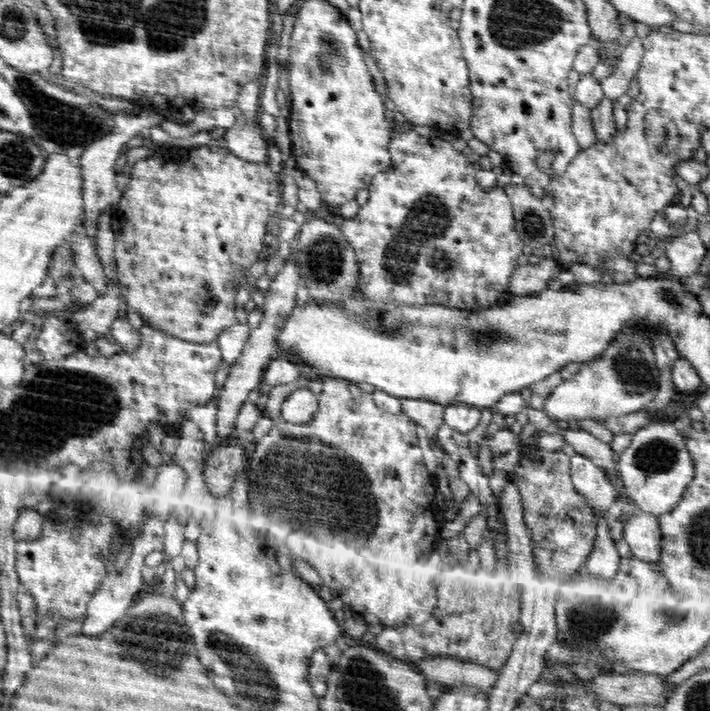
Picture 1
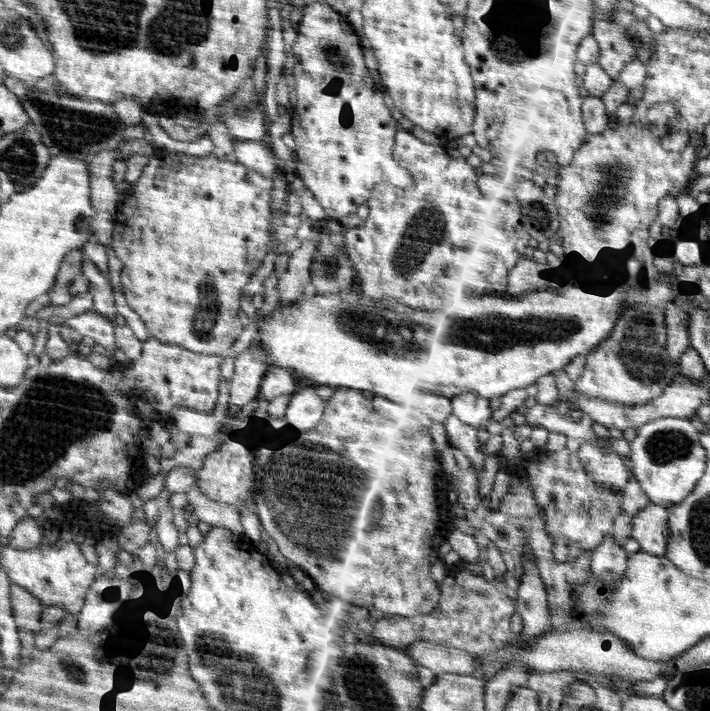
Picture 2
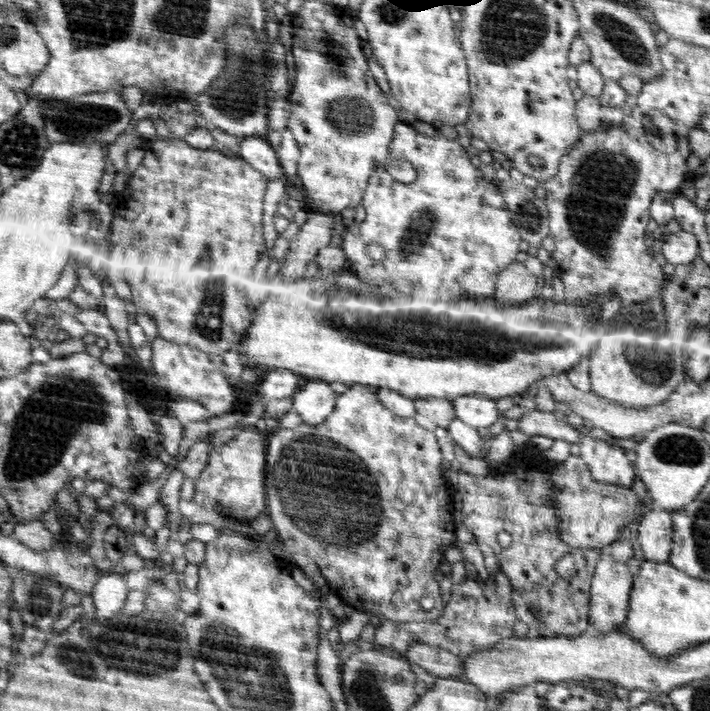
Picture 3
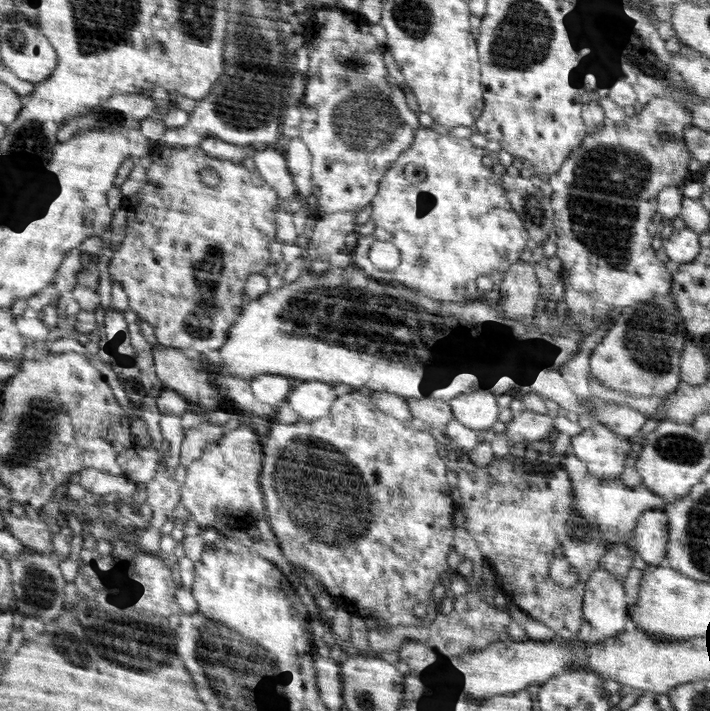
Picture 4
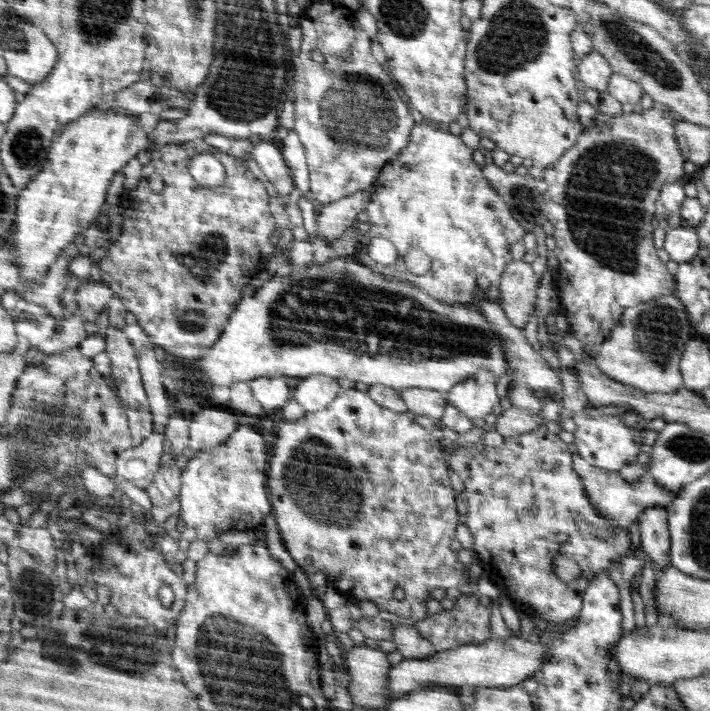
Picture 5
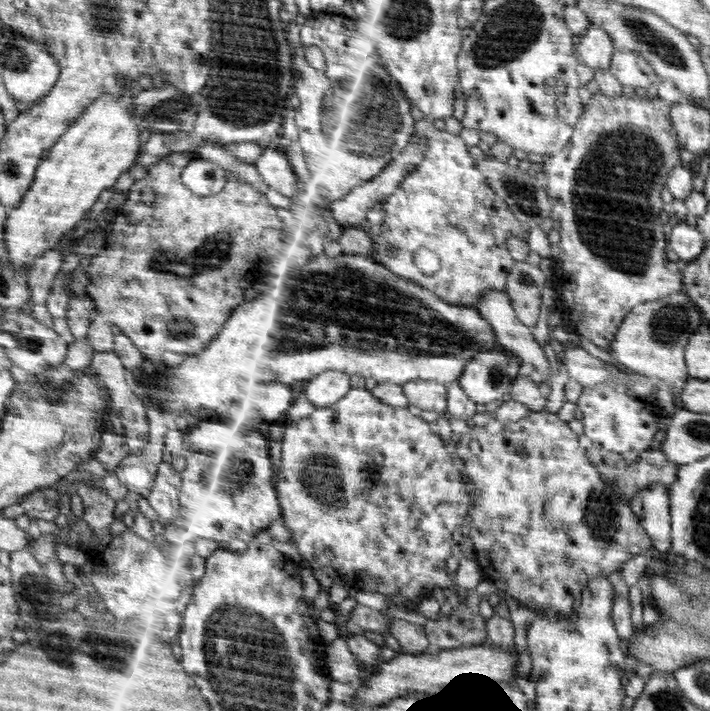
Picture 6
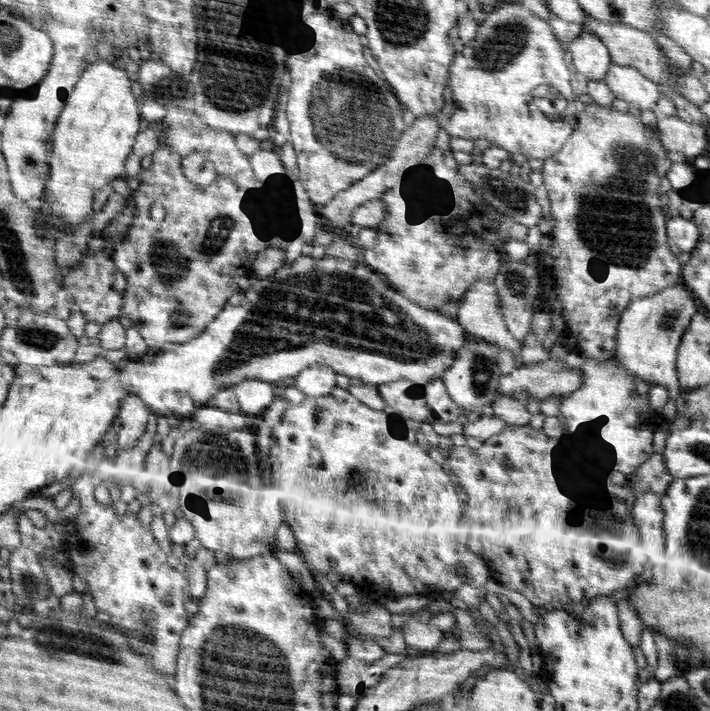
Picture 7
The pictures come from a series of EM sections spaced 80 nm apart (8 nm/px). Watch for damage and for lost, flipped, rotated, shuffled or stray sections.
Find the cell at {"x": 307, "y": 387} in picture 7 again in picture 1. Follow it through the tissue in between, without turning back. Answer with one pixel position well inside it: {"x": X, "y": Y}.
{"x": 303, "y": 405}

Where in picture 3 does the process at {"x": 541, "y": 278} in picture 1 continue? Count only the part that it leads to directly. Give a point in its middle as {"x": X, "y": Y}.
{"x": 517, "y": 285}

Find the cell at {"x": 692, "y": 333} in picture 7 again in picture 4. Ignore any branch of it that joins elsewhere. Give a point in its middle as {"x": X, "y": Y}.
{"x": 695, "y": 369}

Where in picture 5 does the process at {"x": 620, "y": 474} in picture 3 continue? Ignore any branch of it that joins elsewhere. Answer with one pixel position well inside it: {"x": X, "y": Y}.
{"x": 607, "y": 443}

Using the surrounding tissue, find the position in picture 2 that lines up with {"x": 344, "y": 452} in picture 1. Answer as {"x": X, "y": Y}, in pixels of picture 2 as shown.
{"x": 346, "y": 459}

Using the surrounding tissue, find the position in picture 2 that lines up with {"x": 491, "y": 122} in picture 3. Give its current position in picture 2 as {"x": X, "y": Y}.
{"x": 494, "y": 129}

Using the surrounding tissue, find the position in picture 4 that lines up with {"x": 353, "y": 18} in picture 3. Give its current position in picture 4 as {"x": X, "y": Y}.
{"x": 369, "y": 25}

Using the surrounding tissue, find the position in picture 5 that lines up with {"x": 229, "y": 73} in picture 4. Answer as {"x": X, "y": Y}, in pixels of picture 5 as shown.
{"x": 225, "y": 65}

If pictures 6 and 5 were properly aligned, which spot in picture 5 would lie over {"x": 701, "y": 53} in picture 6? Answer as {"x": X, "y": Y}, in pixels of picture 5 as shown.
{"x": 698, "y": 74}

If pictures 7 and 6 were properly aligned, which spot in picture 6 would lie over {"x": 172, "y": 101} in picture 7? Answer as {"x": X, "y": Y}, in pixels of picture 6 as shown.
{"x": 180, "y": 115}

